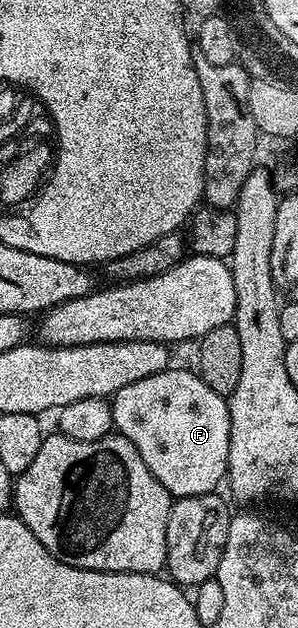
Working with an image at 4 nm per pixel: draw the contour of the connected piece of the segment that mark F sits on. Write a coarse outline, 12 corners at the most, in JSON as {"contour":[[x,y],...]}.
{"contour":[[168,368],[110,399],[114,429],[175,498],[227,476],[229,408]]}

